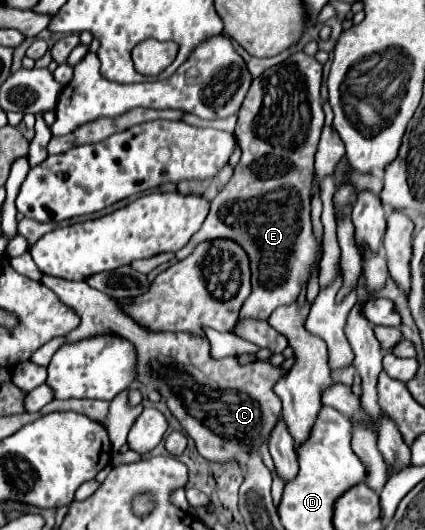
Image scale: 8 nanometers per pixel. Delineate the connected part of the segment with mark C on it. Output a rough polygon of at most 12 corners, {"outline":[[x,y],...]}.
{"outline":[[42,277],[82,323],[42,345],[116,331],[212,463],[280,421],[268,361],[214,359],[194,333],[148,331],[86,281]]}

